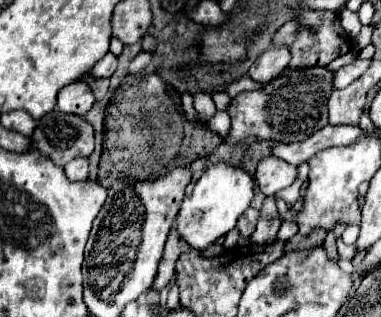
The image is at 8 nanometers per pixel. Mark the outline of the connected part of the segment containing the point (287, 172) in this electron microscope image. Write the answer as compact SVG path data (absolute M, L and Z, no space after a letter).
M268 156L258 162L256 182L266 196L276 196L280 190L294 184L296 178L298 178L298 168L292 166L290 162L284 162L282 158Z

